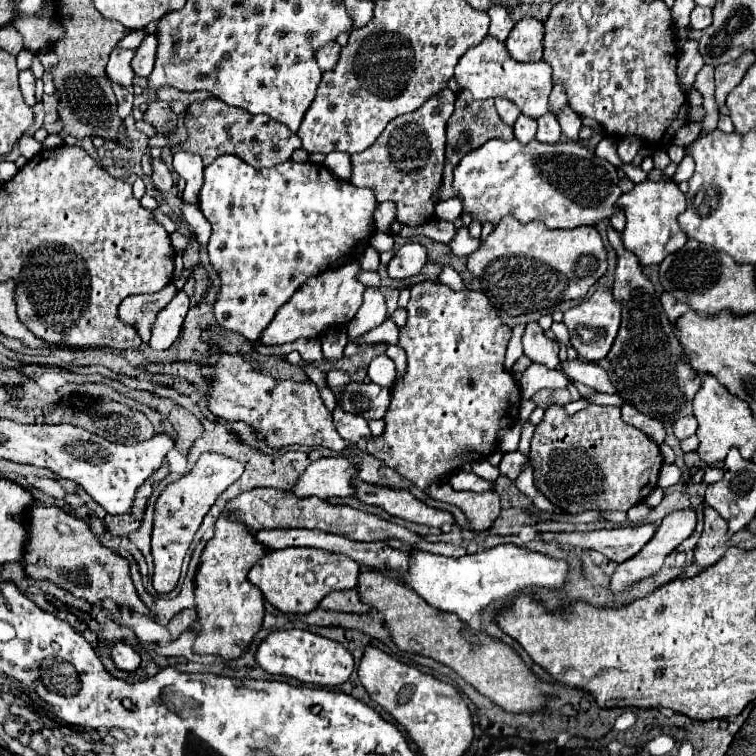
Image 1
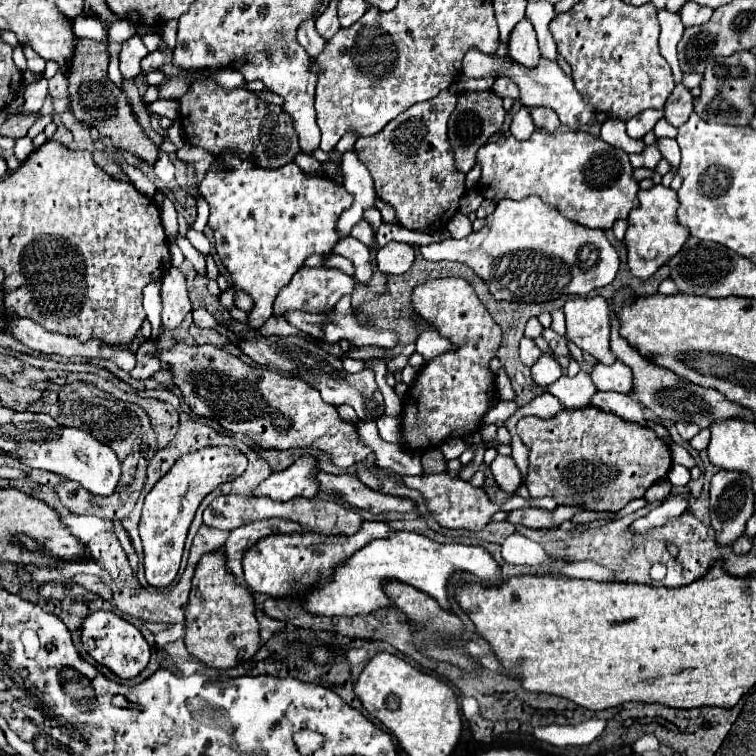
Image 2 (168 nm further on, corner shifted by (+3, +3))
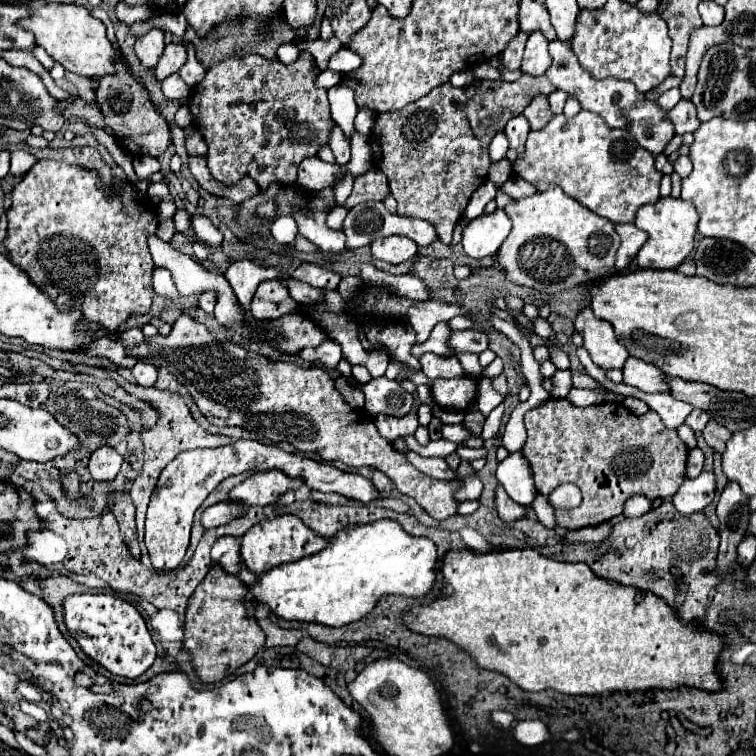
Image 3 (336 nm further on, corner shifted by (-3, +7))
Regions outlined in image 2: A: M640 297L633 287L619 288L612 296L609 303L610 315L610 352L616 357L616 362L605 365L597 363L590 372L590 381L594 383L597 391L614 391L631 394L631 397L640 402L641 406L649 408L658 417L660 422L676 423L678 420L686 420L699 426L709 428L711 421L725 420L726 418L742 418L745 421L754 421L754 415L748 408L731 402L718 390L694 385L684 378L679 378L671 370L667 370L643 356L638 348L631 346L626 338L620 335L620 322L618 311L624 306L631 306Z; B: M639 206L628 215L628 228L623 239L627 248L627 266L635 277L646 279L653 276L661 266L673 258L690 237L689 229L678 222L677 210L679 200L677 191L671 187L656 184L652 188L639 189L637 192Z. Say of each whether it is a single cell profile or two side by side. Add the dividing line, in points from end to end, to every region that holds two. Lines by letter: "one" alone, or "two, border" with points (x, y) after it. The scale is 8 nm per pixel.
A: two, border (616, 360), (618, 359), (627, 365), (631, 372), (632, 389), (629, 393)
B: one

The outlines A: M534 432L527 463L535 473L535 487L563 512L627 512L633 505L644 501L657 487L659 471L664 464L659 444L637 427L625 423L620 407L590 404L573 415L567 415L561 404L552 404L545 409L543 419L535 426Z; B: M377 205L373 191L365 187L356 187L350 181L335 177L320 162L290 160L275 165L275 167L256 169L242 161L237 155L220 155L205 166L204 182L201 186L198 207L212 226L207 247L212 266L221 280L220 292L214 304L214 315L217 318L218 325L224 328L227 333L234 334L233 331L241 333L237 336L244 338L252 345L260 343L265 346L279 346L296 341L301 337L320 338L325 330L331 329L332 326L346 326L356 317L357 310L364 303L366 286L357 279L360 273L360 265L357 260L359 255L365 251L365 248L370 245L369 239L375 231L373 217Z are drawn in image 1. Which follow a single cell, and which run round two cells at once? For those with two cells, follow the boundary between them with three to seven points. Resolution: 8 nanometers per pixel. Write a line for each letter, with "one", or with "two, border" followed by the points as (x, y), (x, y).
A: one
B: two, border (356, 261), (352, 260), (309, 276), (276, 311), (258, 342)

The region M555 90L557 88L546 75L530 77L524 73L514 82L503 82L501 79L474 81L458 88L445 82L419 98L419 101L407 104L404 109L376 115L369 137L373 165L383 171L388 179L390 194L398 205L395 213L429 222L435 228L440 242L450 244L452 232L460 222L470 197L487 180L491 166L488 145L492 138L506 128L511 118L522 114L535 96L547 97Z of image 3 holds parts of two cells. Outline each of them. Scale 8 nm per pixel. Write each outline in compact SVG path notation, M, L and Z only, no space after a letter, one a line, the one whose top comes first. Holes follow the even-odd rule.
M523 73L514 82L503 82L501 79L480 81L473 98L465 106L465 113L473 133L476 138L480 139L481 145L489 145L495 134L502 132L508 121L511 121L511 118L522 114L524 108L532 102L532 99L535 99L535 96L547 97L555 90L557 88L549 82L546 75L530 77L528 74Z
M478 81L458 88L450 82L445 82L419 98L419 101L407 104L404 109L376 115L369 137L374 168L385 173L390 194L396 199L398 208L395 213L429 222L435 228L440 242L444 244L450 244L452 241L452 232L460 222L466 204L476 189L486 182L488 168L491 166L489 147L481 145L480 139L476 138L465 113L465 106L473 98L477 87Z

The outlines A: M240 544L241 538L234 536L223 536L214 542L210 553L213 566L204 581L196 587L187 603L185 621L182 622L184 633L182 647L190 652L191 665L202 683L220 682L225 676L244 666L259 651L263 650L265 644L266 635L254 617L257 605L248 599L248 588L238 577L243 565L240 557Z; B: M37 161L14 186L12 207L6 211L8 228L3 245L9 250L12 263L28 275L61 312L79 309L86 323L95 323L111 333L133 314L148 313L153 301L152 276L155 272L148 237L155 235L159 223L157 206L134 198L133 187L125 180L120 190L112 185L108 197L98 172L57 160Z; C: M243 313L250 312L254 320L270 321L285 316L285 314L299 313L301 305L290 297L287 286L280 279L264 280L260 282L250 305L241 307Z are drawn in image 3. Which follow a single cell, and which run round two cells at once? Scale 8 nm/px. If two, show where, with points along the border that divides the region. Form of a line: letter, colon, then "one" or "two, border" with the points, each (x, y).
A: two, border (213, 565), (217, 564), (228, 573), (237, 575)
B: one
C: one

